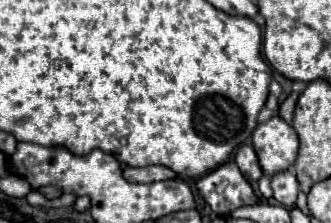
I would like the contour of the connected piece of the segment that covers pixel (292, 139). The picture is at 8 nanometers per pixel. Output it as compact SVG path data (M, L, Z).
M280 115L270 117L254 129L252 145L258 153L264 175L290 169L298 155L298 135Z

